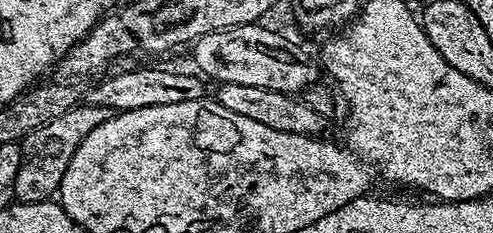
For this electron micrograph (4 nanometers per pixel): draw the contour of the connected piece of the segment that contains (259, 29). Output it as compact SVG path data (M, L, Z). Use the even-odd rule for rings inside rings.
M264 23L210 31L197 37L191 49L195 68L205 78L217 77L220 83L250 83L250 87L300 95L322 77L321 66L313 54L312 58L298 42L267 29Z

